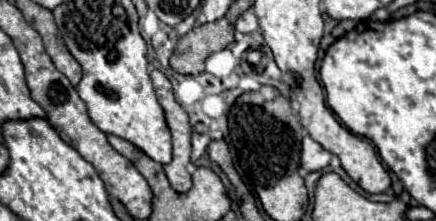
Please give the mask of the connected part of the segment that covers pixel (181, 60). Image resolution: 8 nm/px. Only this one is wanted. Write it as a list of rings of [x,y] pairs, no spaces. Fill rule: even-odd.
[[[227,18],[219,22],[195,26],[179,42],[169,60],[171,68],[179,74],[199,74],[203,72],[203,62],[213,52],[227,48],[233,42],[235,28]]]

